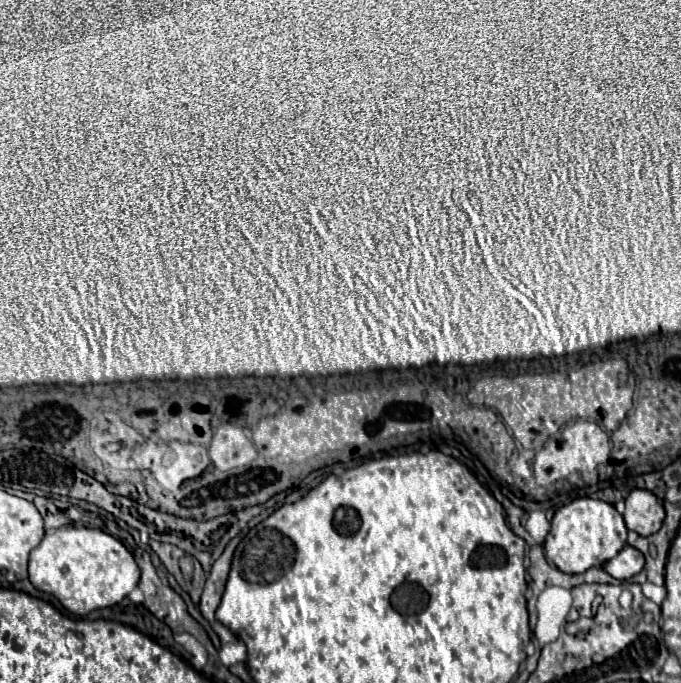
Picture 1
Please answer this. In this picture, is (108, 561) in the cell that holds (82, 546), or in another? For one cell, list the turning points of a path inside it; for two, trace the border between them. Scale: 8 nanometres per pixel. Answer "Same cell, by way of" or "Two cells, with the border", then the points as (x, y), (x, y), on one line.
Same cell, by way of (101, 557)

